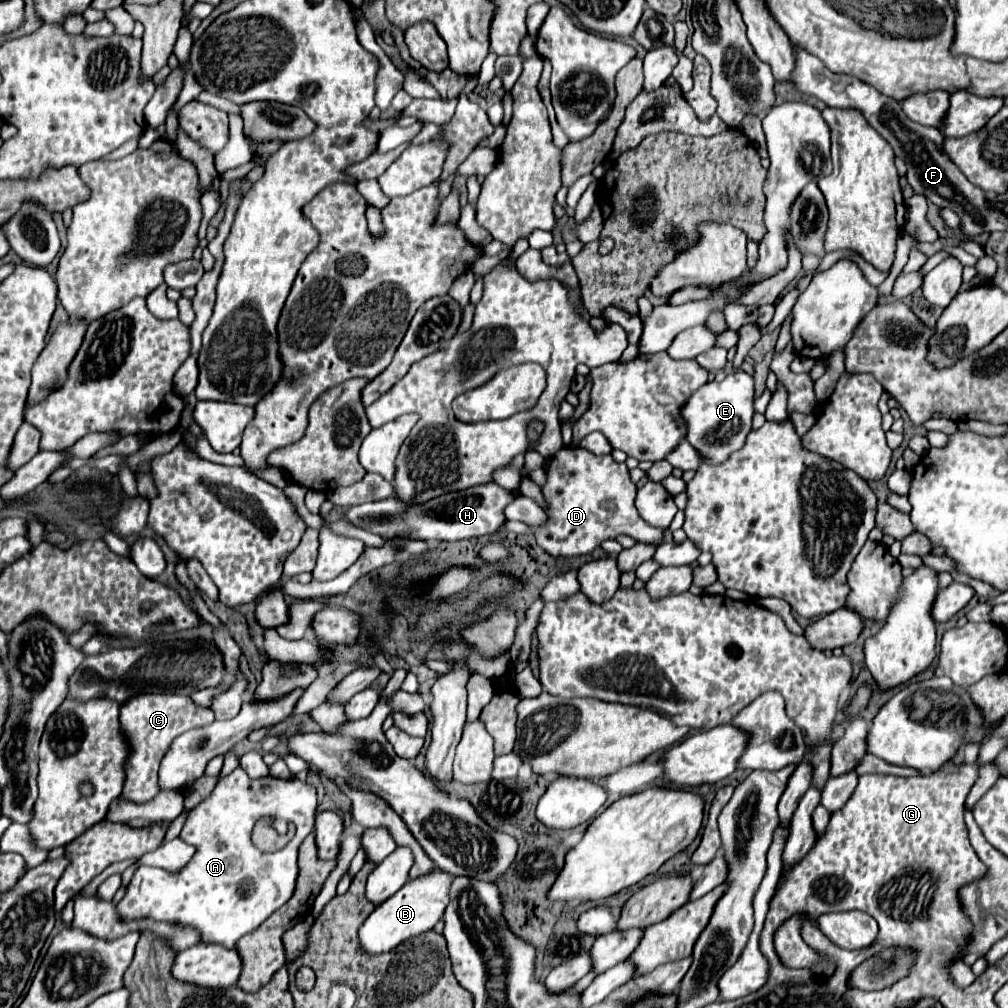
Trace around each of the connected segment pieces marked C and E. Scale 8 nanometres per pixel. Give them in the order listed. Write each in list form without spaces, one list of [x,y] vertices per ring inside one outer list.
[[[138,694],[138,698],[128,698],[120,706],[120,724],[126,730],[126,738],[130,744],[130,764],[126,766],[124,792],[132,802],[148,802],[152,800],[158,788],[158,766],[168,746],[176,736],[190,728],[200,728],[214,722],[214,712],[210,708],[200,708],[186,696],[176,694]]]
[[[744,370],[728,374],[722,382],[706,382],[700,386],[682,408],[686,422],[686,440],[708,460],[708,464],[722,464],[730,454],[744,446],[748,432],[752,430],[754,416],[754,380]]]

